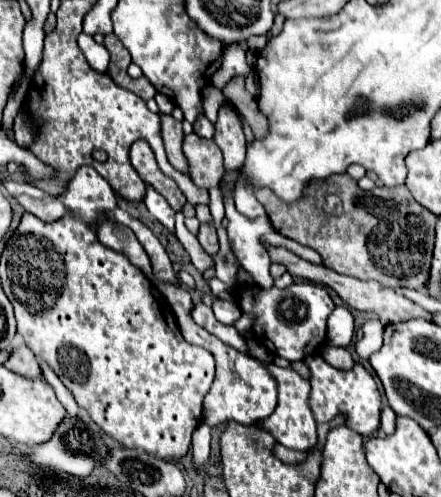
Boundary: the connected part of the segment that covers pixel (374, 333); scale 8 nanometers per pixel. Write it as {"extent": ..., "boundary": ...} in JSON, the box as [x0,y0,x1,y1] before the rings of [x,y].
{"extent":[356,320,384,360],"boundary":[[[368,320],[364,326],[364,338],[356,342],[356,352],[360,360],[370,358],[370,354],[374,354],[376,350],[380,350],[382,346],[382,334],[384,334],[384,324],[380,320]]]}

